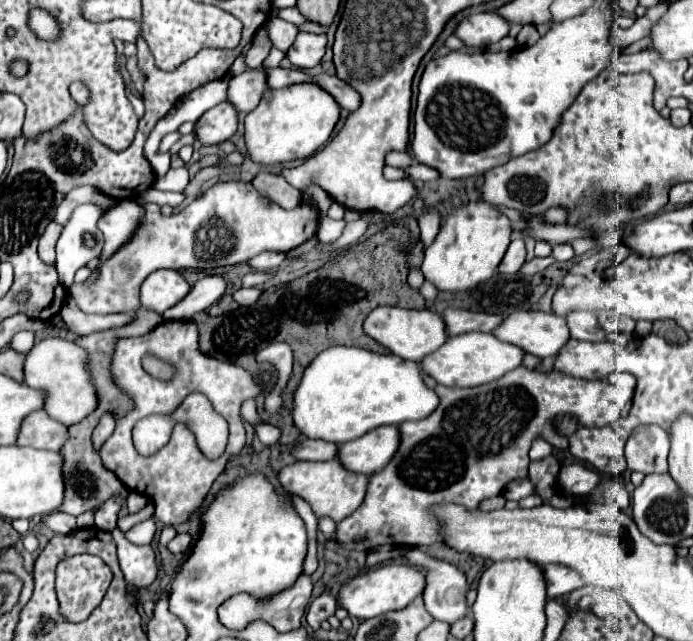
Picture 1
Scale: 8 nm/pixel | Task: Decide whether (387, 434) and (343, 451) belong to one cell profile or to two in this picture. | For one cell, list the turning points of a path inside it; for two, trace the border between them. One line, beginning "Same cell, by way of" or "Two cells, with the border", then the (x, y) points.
Same cell, by way of (370, 447)

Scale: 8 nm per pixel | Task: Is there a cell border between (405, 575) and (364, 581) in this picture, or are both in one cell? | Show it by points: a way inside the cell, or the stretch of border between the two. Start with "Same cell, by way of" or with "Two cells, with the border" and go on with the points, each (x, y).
Same cell, by way of (383, 586)

